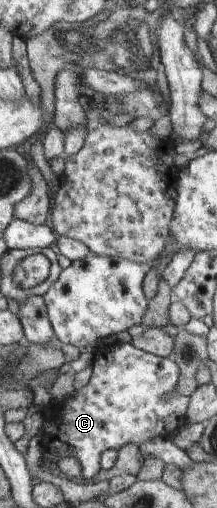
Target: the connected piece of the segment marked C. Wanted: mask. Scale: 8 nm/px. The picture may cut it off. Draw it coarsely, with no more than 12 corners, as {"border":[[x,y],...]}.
{"border":[[122,343],[44,411],[46,448],[100,472],[106,450],[170,437],[180,368]]}

